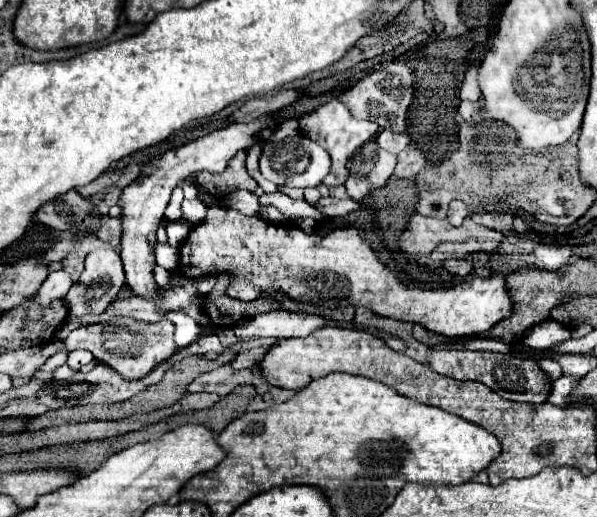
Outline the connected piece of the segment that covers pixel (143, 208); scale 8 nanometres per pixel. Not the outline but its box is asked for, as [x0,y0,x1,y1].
[119,115,277,303]

